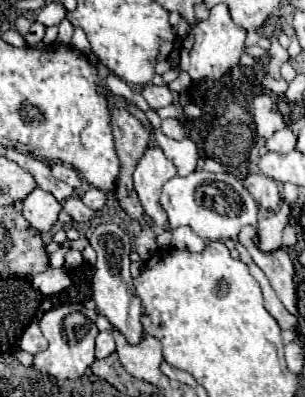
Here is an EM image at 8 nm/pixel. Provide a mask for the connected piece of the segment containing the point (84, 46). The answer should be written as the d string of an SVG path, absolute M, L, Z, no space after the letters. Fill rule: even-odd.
M75 28L71 46L77 48L79 52L83 52L83 54L91 54L91 46L89 46L89 42L87 42L87 38L85 38L85 32L83 32L81 28Z

